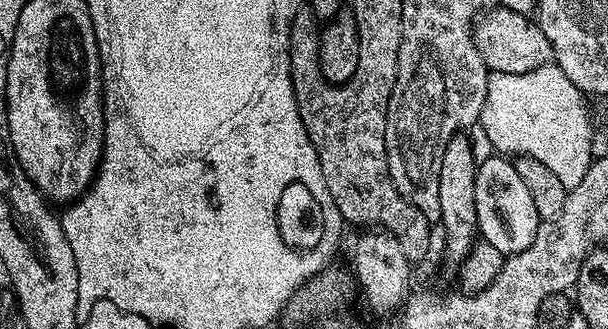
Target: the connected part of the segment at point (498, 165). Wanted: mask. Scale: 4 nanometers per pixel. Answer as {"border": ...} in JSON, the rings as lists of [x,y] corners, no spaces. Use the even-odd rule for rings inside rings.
{"border":[[[493,157],[497,159],[482,158],[477,164],[477,176],[475,177],[475,209],[477,210],[477,229],[480,238],[486,243],[495,245],[499,253],[506,257],[518,255],[531,241],[535,241],[535,233],[539,226],[539,220],[535,213],[535,201],[531,201],[531,193],[527,185],[523,185],[523,177],[513,167],[512,162],[505,157]]]}

